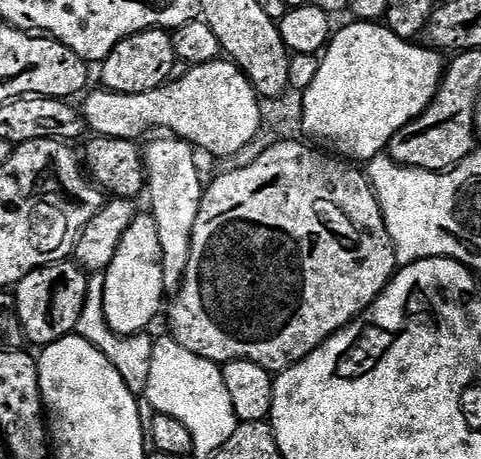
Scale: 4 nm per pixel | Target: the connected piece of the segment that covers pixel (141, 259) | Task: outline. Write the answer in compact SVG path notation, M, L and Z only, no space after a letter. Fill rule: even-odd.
M149 214L135 215L132 226L124 232L124 238L120 238L120 246L116 250L116 258L107 266L106 281L104 282L104 314L107 324L118 336L134 336L145 333L150 323L158 316L158 311L163 311L164 300L162 296L166 292L164 286L164 274L162 273L162 251L160 250L160 230L156 230L154 217Z

